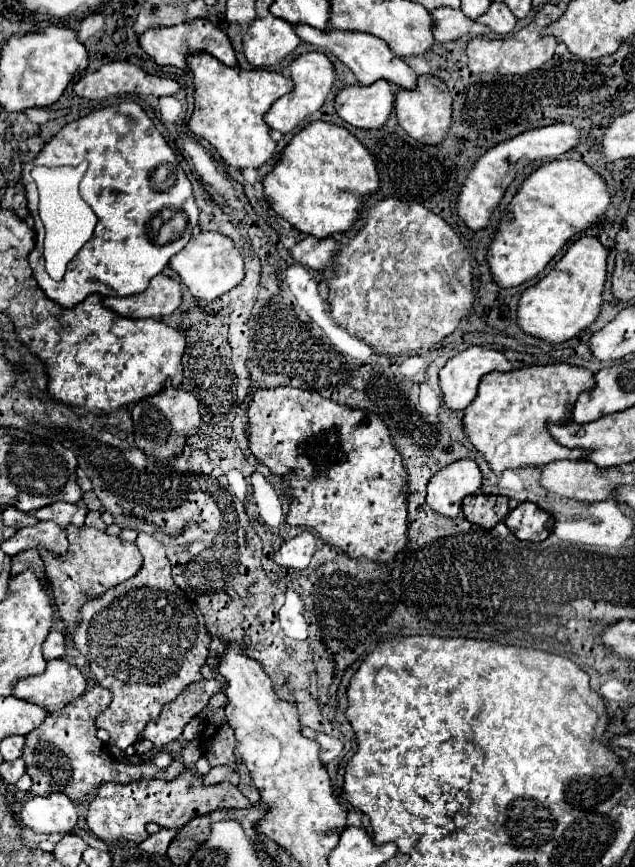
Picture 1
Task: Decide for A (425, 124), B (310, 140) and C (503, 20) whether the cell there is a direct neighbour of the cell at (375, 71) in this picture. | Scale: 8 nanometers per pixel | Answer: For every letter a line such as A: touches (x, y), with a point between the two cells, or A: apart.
A: touches (410, 88)
B: apart
C: apart

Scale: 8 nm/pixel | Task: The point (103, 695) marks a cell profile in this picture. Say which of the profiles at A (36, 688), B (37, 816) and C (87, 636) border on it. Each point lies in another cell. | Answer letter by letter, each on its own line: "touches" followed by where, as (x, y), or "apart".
A: touches (69, 701)
B: touches (56, 792)
C: touches (108, 704)

